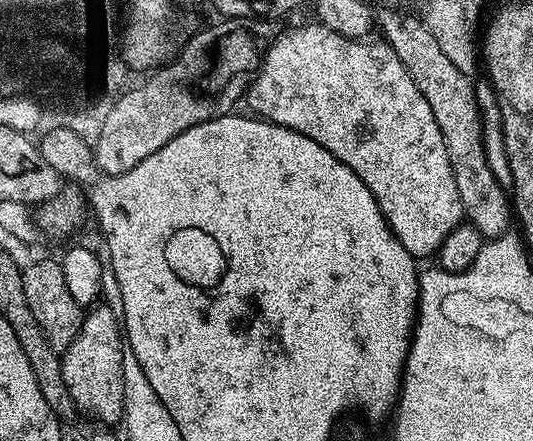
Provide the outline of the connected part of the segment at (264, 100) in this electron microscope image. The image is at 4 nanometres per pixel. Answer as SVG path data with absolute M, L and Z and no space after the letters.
M311 25L296 26L293 30L286 31L285 34L277 33L275 35L274 41L267 47L266 53L263 55L260 73L257 74L256 79L252 81L252 85L246 91L246 103L248 102L249 108L252 109L249 111L261 119L285 126L299 134L305 134L310 140L322 144L335 158L342 160L342 164L346 164L346 168L350 168L350 172L354 172L354 176L358 176L358 180L362 180L362 184L366 184L366 188L370 188L386 224L391 228L393 236L402 244L402 248L406 248L406 252L410 252L412 257L417 260L423 260L427 254L435 255L440 249L442 240L446 240L446 236L450 236L450 232L454 232L454 228L461 225L465 215L459 200L458 190L455 187L450 156L447 154L442 132L439 131L438 123L434 120L430 104L426 102L425 96L422 96L422 92L418 90L418 85L411 80L409 72L395 55L394 48L390 43L383 40L372 42L373 40L363 38L347 38L325 26Z

